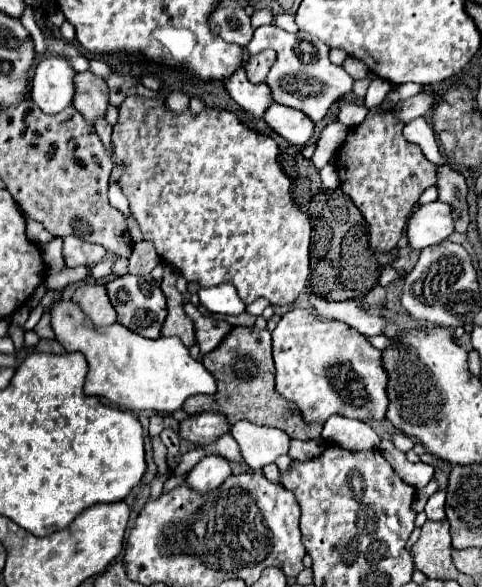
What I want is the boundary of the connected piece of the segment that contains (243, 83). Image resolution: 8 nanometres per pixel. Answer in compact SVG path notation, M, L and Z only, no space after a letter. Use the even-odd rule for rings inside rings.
M237 69L231 75L231 79L227 81L227 91L237 105L241 105L247 113L255 117L263 117L265 109L269 109L271 103L275 103L271 97L271 89L267 89L267 83L253 85L243 69Z

